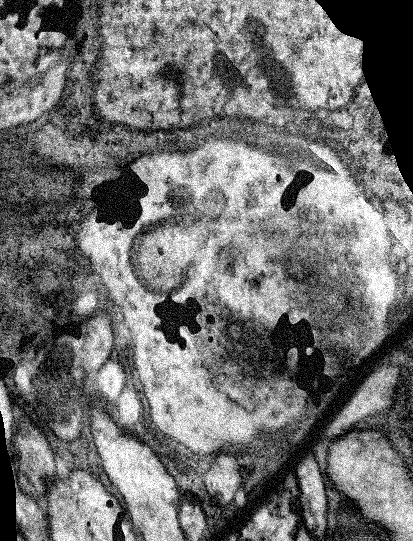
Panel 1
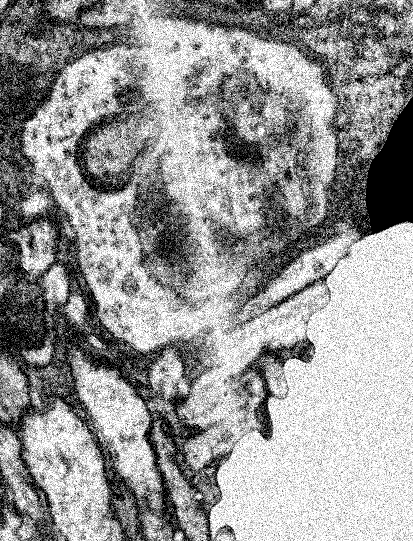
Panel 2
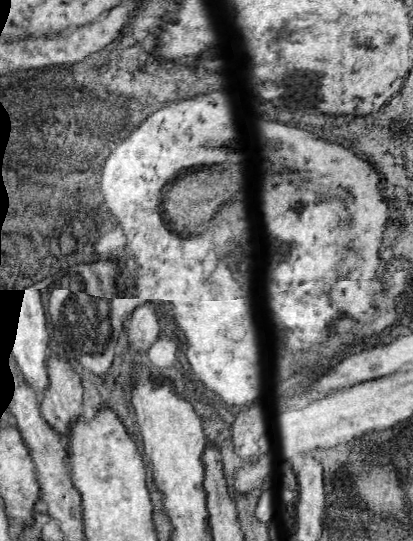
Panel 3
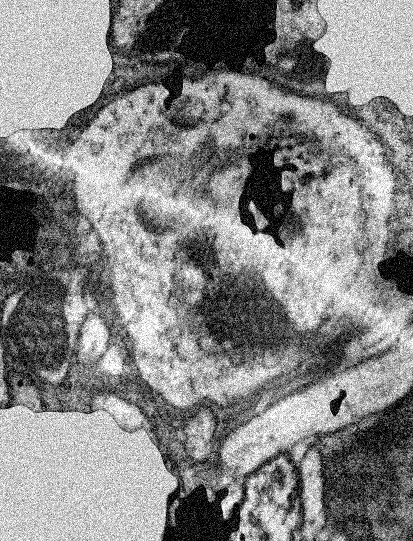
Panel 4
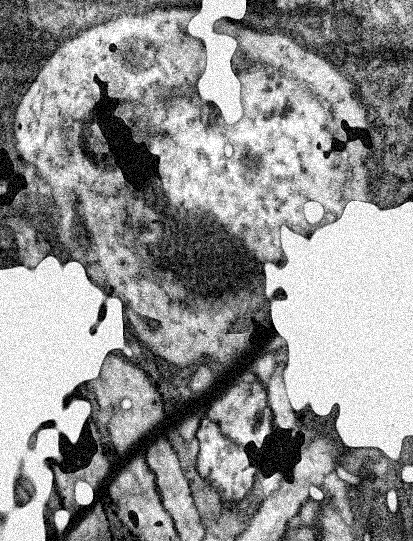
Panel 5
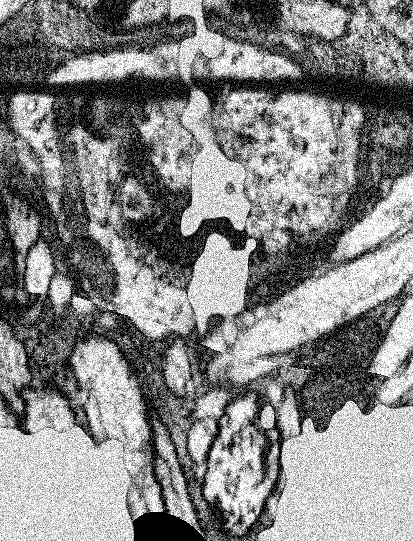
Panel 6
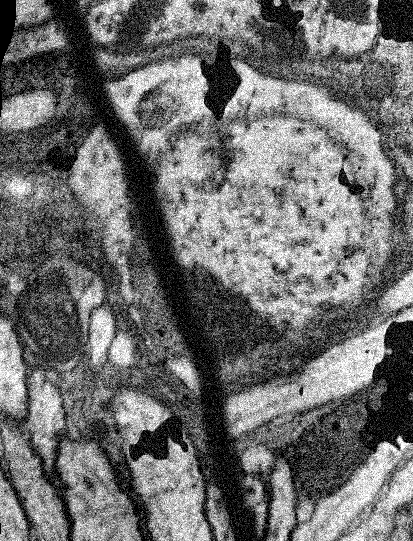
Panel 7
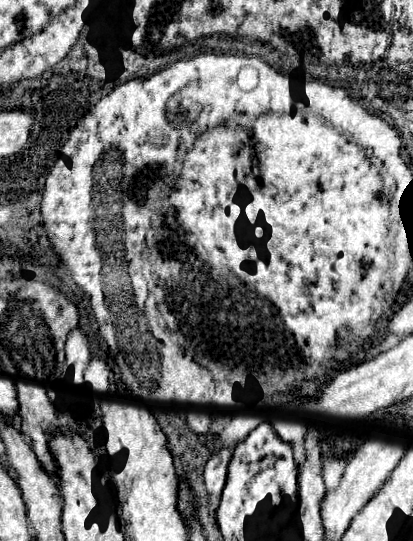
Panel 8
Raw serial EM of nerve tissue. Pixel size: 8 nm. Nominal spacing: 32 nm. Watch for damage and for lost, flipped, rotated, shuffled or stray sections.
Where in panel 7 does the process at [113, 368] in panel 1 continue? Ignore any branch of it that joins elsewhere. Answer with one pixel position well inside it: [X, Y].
[103, 321]

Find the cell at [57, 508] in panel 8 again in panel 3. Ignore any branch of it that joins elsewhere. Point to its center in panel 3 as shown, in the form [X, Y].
[50, 457]

